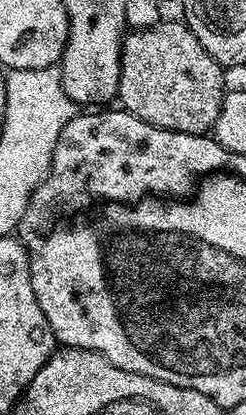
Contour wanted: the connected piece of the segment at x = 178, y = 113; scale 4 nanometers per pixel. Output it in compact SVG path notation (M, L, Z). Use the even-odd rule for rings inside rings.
M162 21L146 31L130 30L121 41L117 99L135 117L168 131L188 135L212 132L227 90L226 72L199 45L199 37L184 22Z

